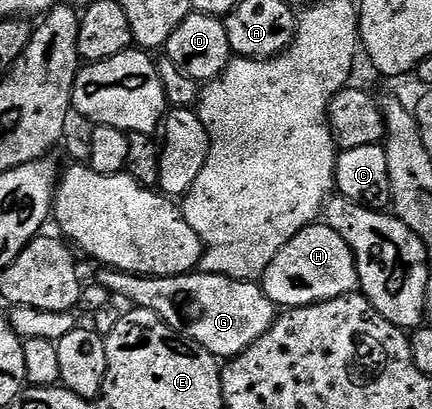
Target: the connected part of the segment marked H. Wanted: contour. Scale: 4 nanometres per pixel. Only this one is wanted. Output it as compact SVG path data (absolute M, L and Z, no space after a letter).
M317 221L304 227L270 261L262 276L262 286L266 297L280 309L309 307L312 303L337 299L357 290L356 259L350 245L334 229Z

